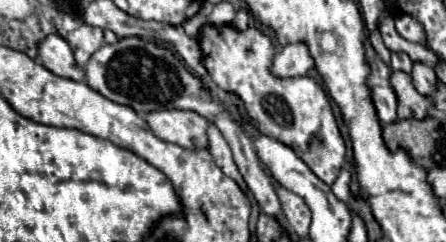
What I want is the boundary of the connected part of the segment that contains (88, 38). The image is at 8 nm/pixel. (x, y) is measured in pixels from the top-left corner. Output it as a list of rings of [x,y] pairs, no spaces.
[[[82,23],[82,27],[78,27],[76,31],[68,33],[66,41],[74,49],[76,61],[80,65],[86,65],[86,61],[90,59],[90,55],[104,45],[104,33],[98,27],[92,27],[92,25]]]

